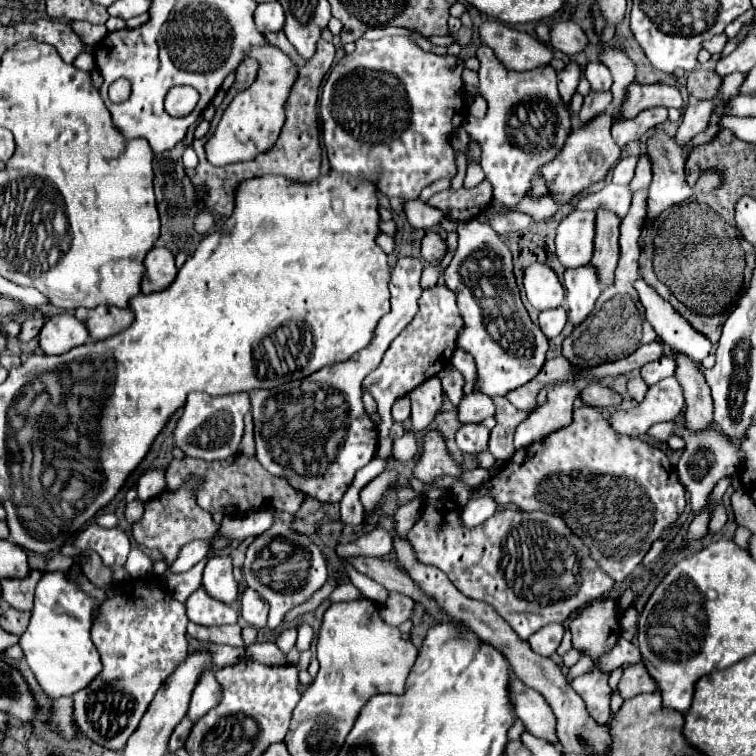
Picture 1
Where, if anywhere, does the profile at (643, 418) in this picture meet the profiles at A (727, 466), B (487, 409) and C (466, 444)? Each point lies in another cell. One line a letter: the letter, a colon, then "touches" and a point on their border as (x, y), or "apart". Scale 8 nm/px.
A: touches (659, 422)
B: apart
C: apart

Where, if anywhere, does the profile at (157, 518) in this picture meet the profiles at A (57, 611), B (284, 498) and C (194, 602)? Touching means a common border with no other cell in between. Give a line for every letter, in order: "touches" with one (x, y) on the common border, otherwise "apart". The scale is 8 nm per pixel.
A: apart
B: touches (194, 492)
C: apart

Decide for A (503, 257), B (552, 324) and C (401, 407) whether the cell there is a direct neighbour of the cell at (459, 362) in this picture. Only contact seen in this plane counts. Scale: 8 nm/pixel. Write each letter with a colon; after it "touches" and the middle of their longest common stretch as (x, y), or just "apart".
A: touches (473, 360)
B: apart
C: apart

